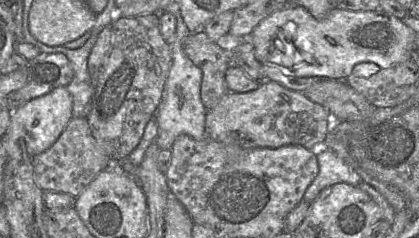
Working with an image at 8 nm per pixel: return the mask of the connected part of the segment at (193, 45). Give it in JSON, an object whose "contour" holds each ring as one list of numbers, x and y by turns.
{"contour":[[203,31,188,35,183,40,183,50,202,71,201,99,208,110,212,109,228,92,225,73,233,64,232,54]]}

